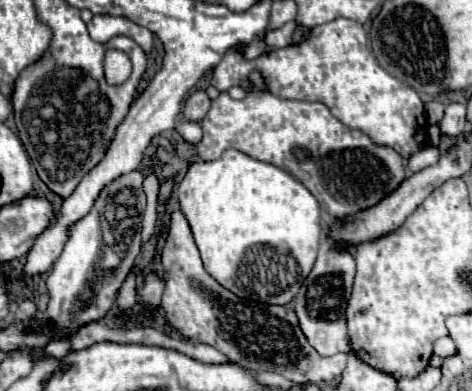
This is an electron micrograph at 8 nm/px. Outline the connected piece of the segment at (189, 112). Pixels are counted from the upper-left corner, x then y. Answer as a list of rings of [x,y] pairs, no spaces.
[[[190,93],[184,101],[182,113],[188,121],[202,121],[210,109],[210,99],[206,93]]]

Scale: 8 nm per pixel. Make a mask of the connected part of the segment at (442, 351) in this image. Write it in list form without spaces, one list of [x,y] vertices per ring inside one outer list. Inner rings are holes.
[[[442,337],[442,339],[438,339],[436,345],[434,345],[434,353],[436,353],[438,357],[442,357],[442,359],[454,357],[454,355],[456,355],[456,343],[454,343],[450,337]]]

